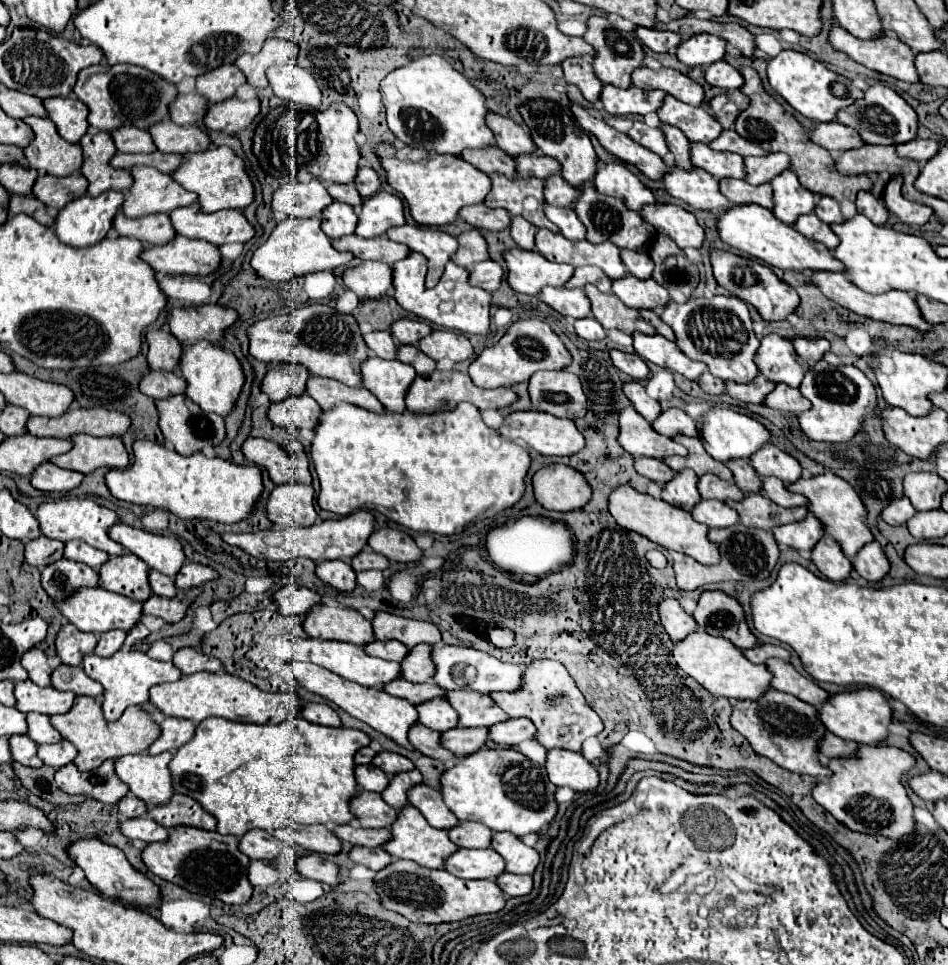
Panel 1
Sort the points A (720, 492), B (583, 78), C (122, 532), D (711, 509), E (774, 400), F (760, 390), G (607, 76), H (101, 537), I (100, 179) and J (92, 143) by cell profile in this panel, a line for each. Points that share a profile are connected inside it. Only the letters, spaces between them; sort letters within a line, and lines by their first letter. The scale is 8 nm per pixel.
A
B
C
D
E
F
G
H
I J

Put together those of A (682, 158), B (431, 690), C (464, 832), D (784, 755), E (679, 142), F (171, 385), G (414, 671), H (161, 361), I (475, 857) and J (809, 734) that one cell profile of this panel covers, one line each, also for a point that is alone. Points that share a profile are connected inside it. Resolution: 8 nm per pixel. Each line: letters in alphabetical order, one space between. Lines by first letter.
A E
B
C
D J
F
G
H
I

